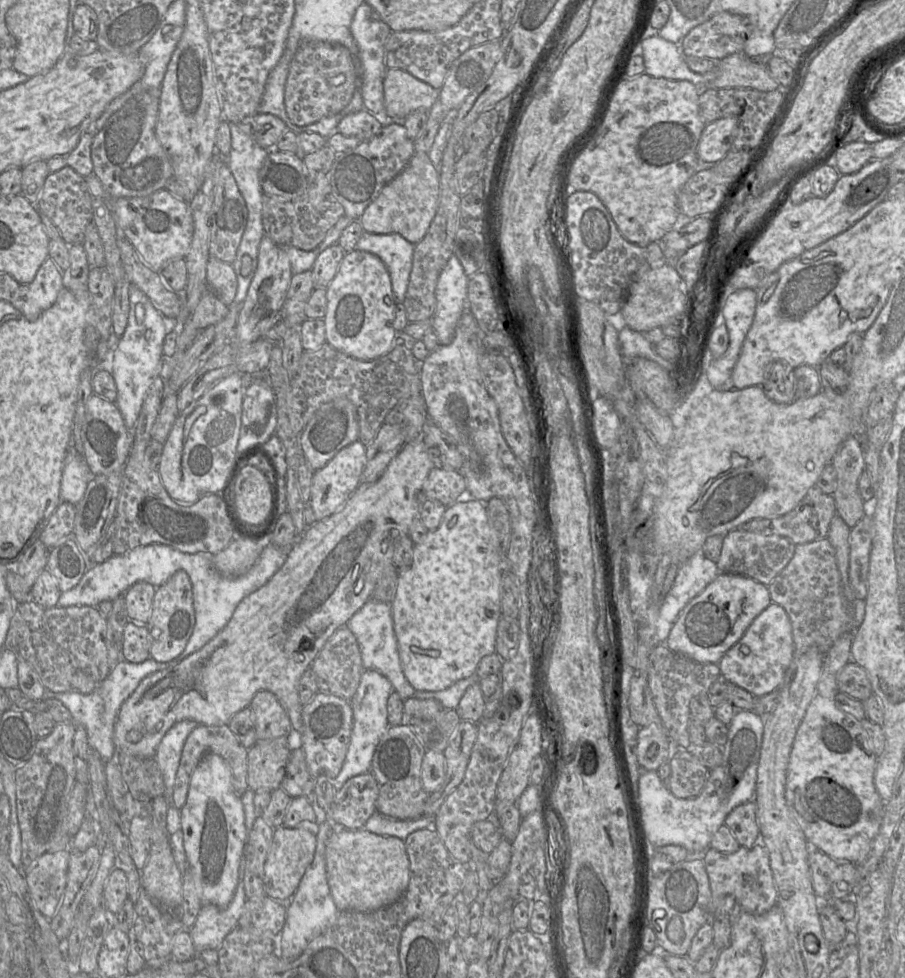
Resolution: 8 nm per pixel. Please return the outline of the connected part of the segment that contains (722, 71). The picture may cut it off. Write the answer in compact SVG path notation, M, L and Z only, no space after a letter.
M743 52L718 61L718 74L705 88L752 88L769 92L779 88L767 65L747 57Z

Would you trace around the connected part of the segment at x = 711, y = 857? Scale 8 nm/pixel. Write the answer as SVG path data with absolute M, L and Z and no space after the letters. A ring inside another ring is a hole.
M760 841L749 848L740 846L733 853L722 853L714 848L708 848L702 854L691 856L703 860L708 875L711 890L710 920L721 900L727 895L735 897L742 911L753 915L764 914L777 905L777 890L770 867L769 853Z

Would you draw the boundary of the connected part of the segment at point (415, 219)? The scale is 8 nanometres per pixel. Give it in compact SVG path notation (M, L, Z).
M415 152L406 167L381 189L358 221L366 232L398 233L415 245L425 236L436 214L438 199L439 172L428 153Z

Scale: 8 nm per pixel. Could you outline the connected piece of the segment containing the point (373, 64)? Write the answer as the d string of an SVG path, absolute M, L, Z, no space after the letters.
M362 2L355 11L351 22L350 31L357 44L361 62L362 79L358 77L358 89L360 89L361 91L364 105L363 109L366 109L368 112L373 114L383 126L391 122L403 122L403 120L392 120L391 118L389 118L386 115L384 106L383 81L387 71L387 67L385 64L385 45L392 33L390 27L380 18L379 14L372 6L370 6L366 2Z

